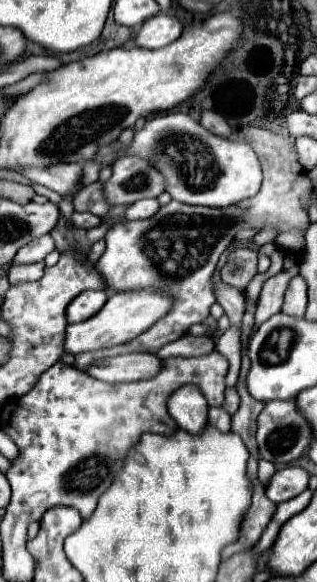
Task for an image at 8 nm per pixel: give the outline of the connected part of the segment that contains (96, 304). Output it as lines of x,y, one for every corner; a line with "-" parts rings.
102,290
82,292
68,306
68,312
66,312
68,314
68,322
74,324
74,322
84,322
84,320
92,318
106,304
106,300
108,300
108,296

